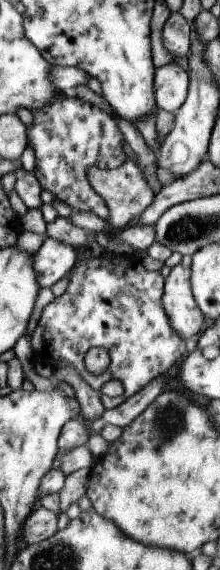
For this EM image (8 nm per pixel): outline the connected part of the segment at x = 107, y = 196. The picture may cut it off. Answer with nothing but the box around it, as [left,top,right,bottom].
[86,157,154,232]

